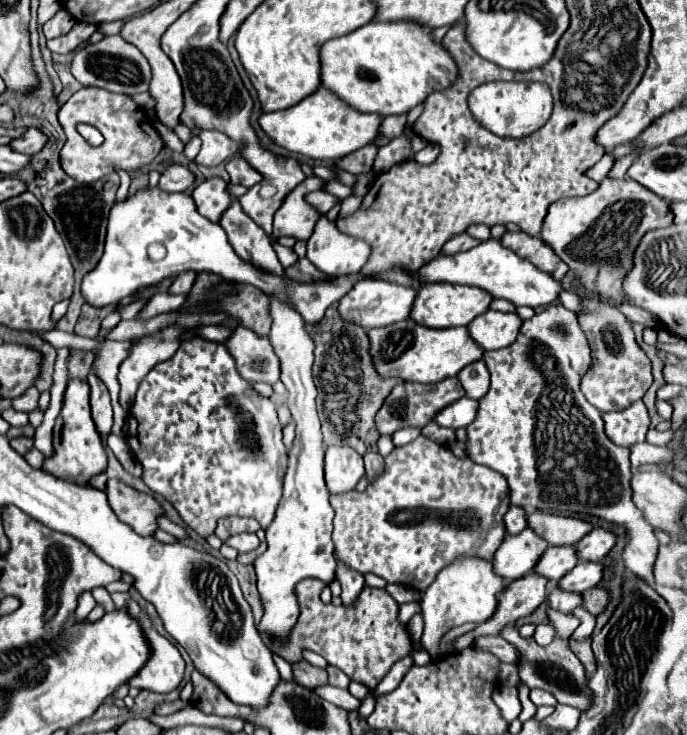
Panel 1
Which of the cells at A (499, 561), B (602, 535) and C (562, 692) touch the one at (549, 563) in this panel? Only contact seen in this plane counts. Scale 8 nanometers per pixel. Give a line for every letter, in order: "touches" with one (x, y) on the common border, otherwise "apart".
A: touches (540, 558)
B: touches (577, 552)
C: apart

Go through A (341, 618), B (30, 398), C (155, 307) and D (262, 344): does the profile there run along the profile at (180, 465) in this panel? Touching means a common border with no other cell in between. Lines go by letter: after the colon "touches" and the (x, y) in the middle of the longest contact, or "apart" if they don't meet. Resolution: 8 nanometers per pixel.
A: apart
B: apart
C: apart
D: touches (235, 364)

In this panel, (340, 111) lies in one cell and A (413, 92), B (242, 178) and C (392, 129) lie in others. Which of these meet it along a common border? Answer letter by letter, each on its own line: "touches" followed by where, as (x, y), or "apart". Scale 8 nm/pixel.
A: touches (350, 104)
B: apart
C: touches (377, 131)

